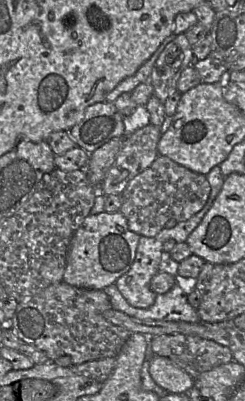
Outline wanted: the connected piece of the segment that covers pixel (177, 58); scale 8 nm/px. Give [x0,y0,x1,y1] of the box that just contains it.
[150,33,195,102]

